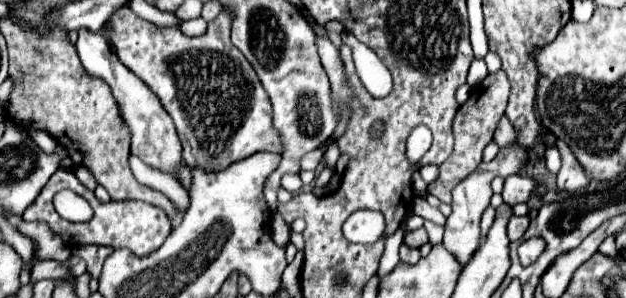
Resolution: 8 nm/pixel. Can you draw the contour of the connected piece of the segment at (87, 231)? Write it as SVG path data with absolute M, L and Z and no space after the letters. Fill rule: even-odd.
M59 168L51 178L49 182L43 186L43 190L39 192L39 196L33 200L33 204L23 212L23 220L43 220L43 222L49 222L51 230L55 230L55 234L61 234L61 238L69 244L69 246L85 246L85 244L101 244L101 246L111 246L111 248L129 248L135 256L149 256L151 252L155 252L163 242L165 238L169 236L171 232L171 222L169 222L169 216L165 214L165 210L157 208L157 206L151 206L147 202L141 202L141 200L123 200L123 202L109 202L109 204L101 204L93 192L89 192L79 180L77 176L71 172L71 170L63 170ZM63 188L69 188L73 192L77 192L79 196L83 196L91 208L95 210L95 216L91 222L83 222L83 224L73 224L73 222L67 222L63 220L55 208L53 208L53 202L51 202L51 196L57 194L59 190Z

